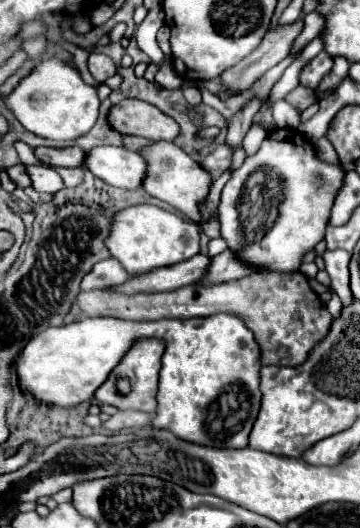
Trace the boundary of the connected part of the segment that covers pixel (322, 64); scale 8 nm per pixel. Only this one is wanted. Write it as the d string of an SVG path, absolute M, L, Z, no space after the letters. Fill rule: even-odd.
M320 52L316 58L312 58L300 72L300 86L316 90L320 82L332 72L334 58L328 52Z

